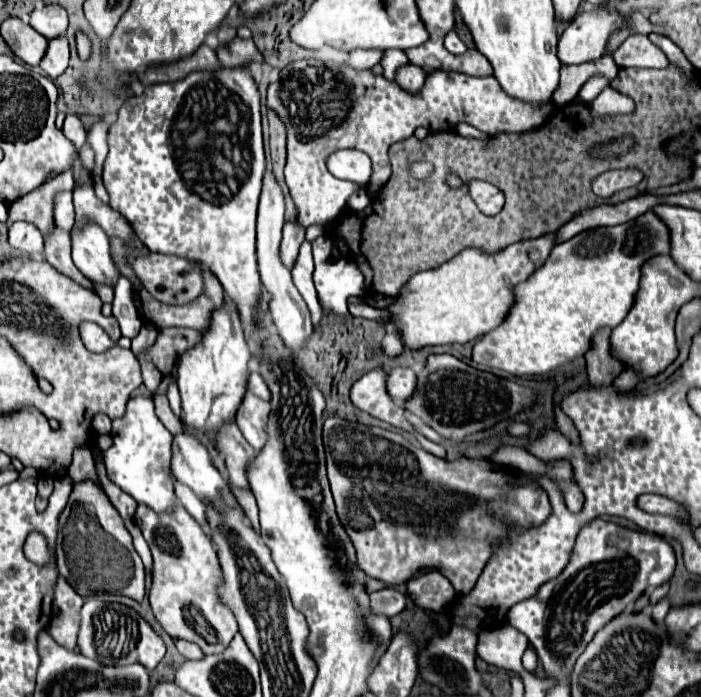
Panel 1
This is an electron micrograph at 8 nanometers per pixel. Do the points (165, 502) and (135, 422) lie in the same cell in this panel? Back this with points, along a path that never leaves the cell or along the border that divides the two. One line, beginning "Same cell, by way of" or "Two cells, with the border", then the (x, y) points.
Same cell, by way of (147, 497), (121, 465)

